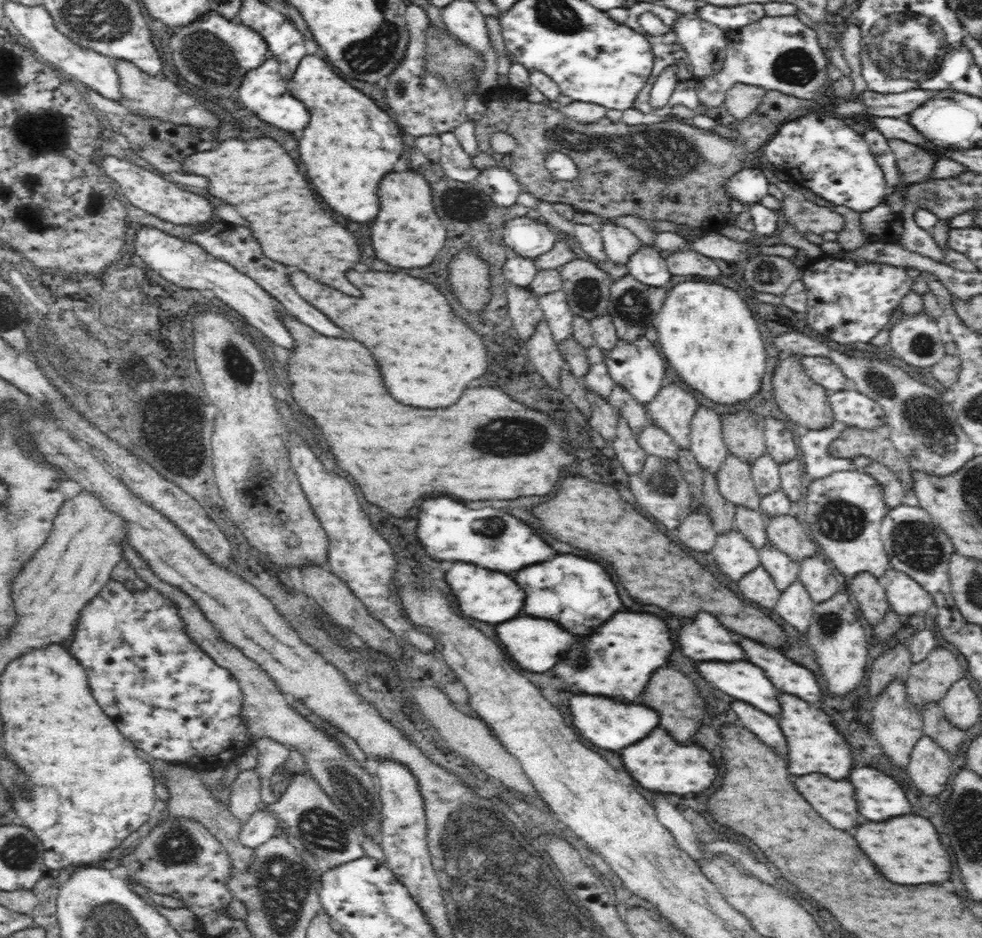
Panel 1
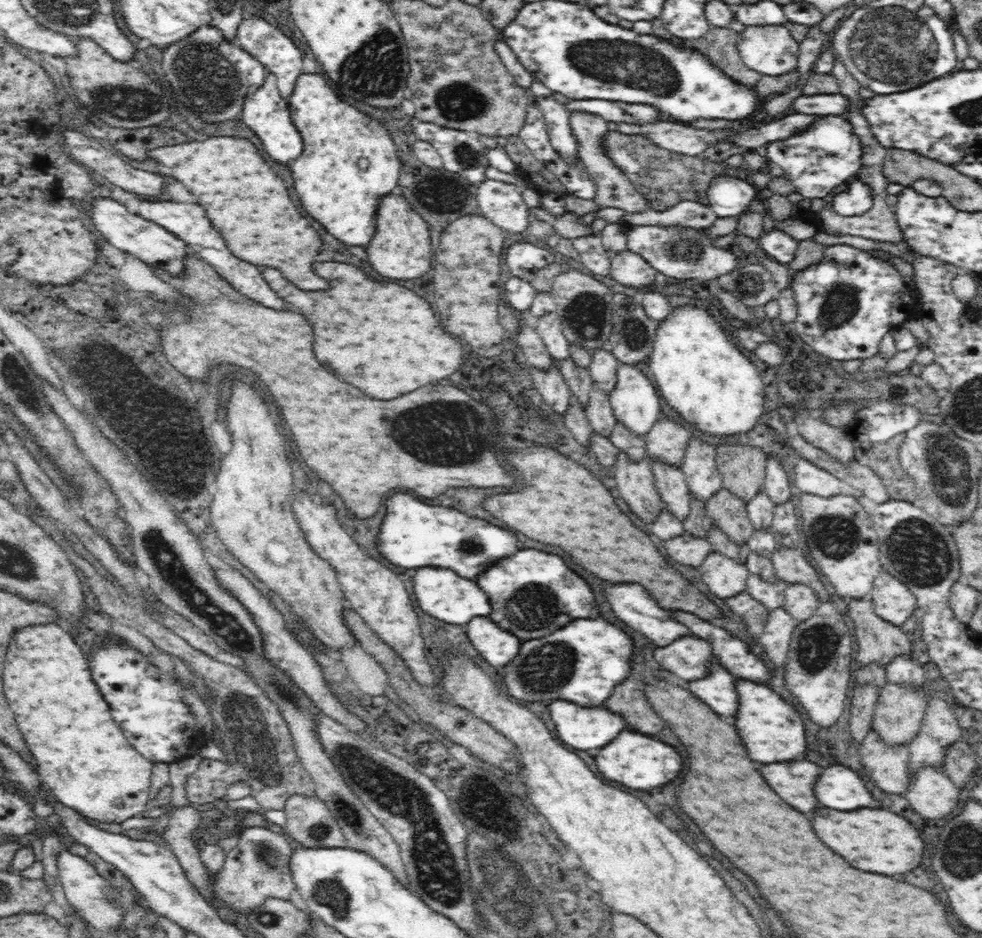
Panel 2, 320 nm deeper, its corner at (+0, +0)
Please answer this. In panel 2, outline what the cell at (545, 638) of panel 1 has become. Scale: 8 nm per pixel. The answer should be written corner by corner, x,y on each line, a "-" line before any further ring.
474,617
474,620
468,624
467,630
466,634
478,650
478,654
492,666
508,664
520,648
518,638
514,638
505,630
500,630
488,618

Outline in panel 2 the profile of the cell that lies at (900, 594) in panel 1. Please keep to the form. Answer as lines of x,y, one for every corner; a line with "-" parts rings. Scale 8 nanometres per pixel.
885,571
875,578
871,594
874,612
896,626
904,624
917,608
909,587

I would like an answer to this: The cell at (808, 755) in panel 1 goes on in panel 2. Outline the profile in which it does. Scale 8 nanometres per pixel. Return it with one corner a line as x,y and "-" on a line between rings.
736,679
738,710
730,721
735,726
742,744
752,760
770,764
770,762
788,762
802,758
806,753
806,729
804,720
796,708
785,702
780,695
762,683
745,679

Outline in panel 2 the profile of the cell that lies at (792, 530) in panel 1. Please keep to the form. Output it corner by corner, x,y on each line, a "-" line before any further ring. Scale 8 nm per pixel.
782,546
771,555
777,580
791,584
805,584
815,591
822,603
830,600
828,592
818,577
815,566
802,554
801,549

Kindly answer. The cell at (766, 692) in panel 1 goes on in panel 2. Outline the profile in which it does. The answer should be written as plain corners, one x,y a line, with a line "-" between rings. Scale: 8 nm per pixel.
684,635
678,637
672,644
663,647
654,648
654,660
658,662
664,668
664,670
670,671
673,677
680,683
685,681
700,680
700,678
706,678
709,672
709,666
714,663
719,664
715,660
713,650
710,644
705,640
699,639
695,635

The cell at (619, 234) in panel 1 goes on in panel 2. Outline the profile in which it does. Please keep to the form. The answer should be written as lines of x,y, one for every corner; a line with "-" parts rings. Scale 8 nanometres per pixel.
624,250
611,256
609,276
616,282
630,288
650,286
656,278
657,270
635,252

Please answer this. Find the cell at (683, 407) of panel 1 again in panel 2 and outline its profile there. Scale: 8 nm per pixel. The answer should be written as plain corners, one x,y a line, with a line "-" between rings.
660,416
650,432
644,436
647,446
646,458
657,458
679,468
682,466
690,438
691,433
688,430
668,417

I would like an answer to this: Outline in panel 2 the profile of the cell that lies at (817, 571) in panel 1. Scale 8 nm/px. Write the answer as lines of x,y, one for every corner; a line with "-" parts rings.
791,584
786,587
783,609
798,623
812,618
814,611
822,604
815,591
805,584

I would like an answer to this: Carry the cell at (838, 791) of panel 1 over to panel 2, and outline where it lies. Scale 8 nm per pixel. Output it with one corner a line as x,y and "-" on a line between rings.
774,762
762,764
758,772
766,778
770,788
790,806
800,812
810,812
818,806
812,786
820,774
820,766
812,762

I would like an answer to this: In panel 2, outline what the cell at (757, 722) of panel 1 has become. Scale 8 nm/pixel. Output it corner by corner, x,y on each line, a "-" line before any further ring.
712,663
709,672
706,678
682,684
688,684
688,691
718,715
726,719
734,718
738,710
738,695
735,691
737,678
718,663

